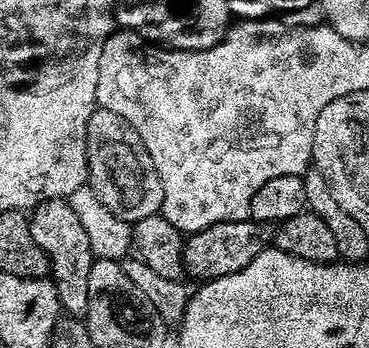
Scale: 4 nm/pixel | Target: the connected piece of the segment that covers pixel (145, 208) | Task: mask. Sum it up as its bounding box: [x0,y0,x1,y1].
[85,110,163,224]

